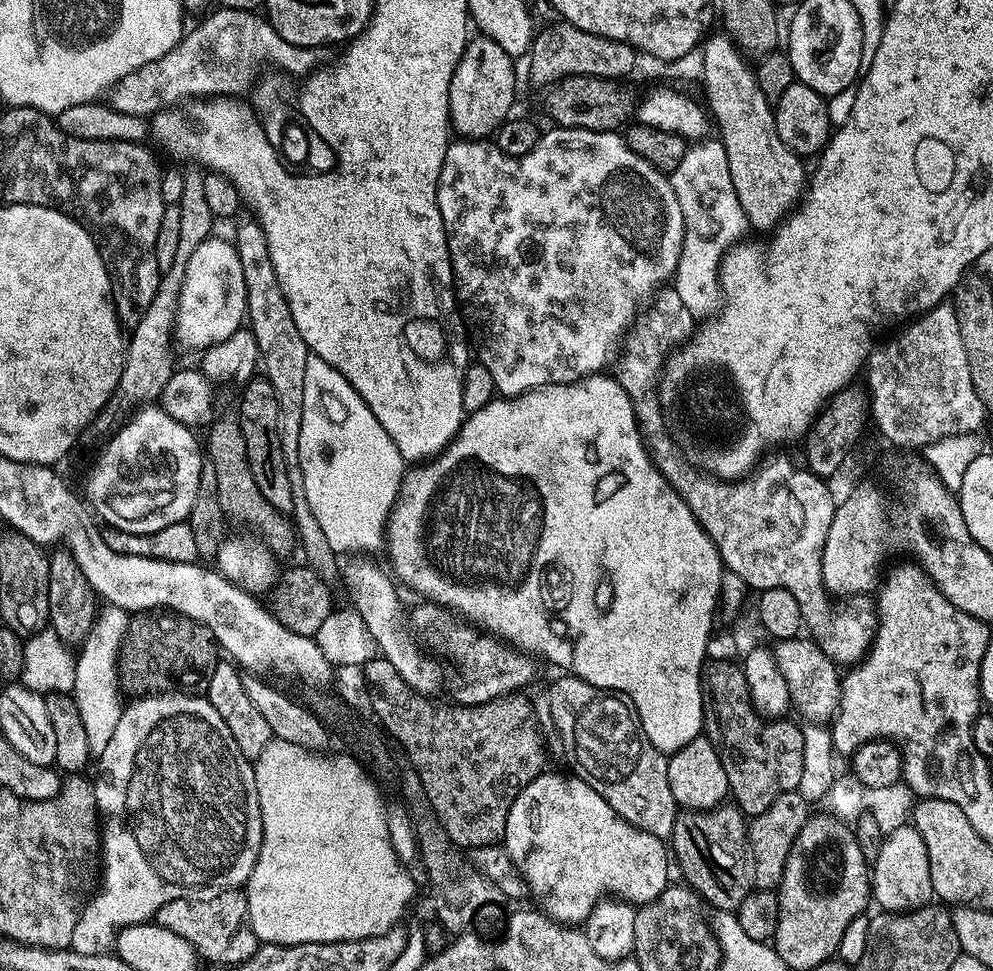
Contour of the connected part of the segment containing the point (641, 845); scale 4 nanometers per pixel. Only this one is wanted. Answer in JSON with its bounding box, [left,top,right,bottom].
[503,772,670,926]

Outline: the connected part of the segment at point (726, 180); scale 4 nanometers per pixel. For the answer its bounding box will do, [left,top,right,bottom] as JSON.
[670,138,750,318]

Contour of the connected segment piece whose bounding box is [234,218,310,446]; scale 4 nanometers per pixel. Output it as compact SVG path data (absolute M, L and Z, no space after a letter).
M248 218L245 224L237 226L234 245L238 258L241 259L242 275L245 278L248 299L246 324L258 342L263 375L267 376L270 386L274 386L274 394L278 394L278 442L286 446L295 446L299 436L302 435L302 390L306 387L306 362L310 353L306 342L302 342L302 334L298 334L298 326L294 326L294 314L290 314L290 306L282 294L282 286L278 286L278 274L274 274L274 262L270 262L270 246L266 246L266 234L255 219Z

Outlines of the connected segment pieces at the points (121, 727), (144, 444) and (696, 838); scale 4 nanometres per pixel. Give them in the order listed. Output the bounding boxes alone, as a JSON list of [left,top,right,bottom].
[[71,692,262,954],[86,406,206,532],[670,806,754,913]]

